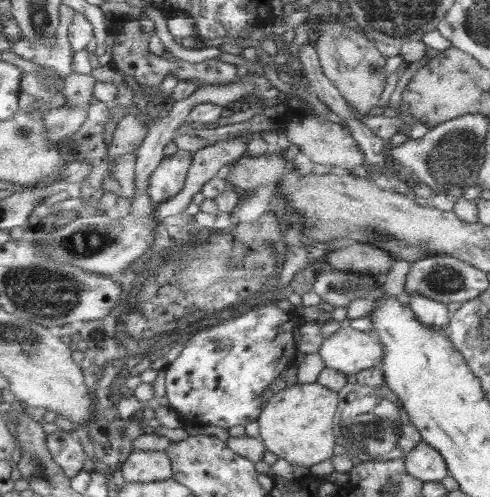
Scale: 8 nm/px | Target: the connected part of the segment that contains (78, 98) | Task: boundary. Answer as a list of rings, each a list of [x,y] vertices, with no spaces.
[[[71,73],[63,78],[65,105],[47,110],[43,121],[49,131],[49,141],[64,142],[86,122],[88,110],[94,99],[97,78],[92,74]]]

